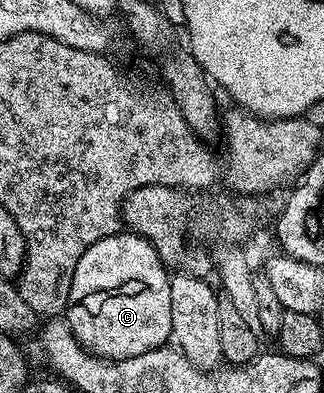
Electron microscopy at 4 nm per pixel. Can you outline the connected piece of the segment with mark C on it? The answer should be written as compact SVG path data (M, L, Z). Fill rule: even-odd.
M119 231L113 233L111 237L100 239L80 255L80 263L76 263L76 271L72 275L72 291L68 295L68 308L64 314L64 320L69 325L72 335L82 346L97 357L102 357L105 361L119 361L120 359L132 359L136 355L144 355L144 351L163 348L171 340L172 331L172 291L170 290L171 274L168 272L161 259L156 255L150 241L138 237L129 231Z

